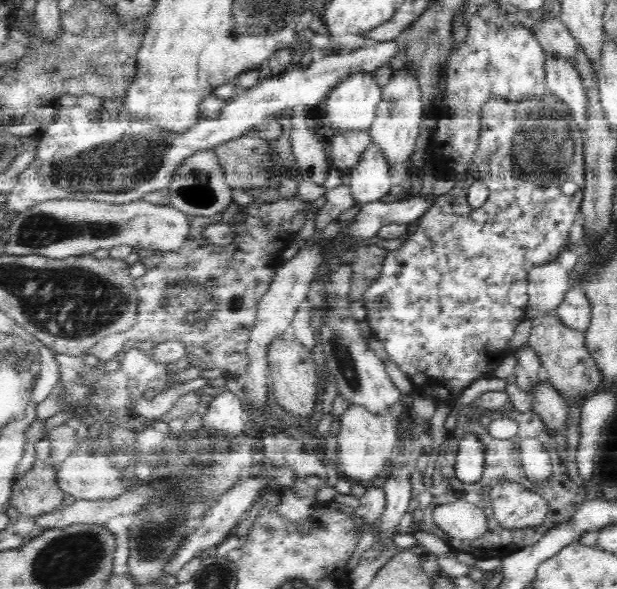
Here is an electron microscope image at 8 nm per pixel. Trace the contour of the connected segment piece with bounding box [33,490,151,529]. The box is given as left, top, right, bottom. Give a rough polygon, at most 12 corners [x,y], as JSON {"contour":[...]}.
{"contour":[[151,490],[118,499],[76,499],[33,520],[45,529],[106,525],[140,510]]}

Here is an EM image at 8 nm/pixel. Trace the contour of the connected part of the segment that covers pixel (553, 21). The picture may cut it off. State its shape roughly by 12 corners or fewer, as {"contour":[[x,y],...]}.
{"contour":[[538,18],[534,34],[545,55],[575,64],[577,41],[560,18]]}

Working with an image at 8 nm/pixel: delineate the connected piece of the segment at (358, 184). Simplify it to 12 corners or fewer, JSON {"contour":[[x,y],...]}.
{"contour":[[370,143],[348,174],[356,204],[390,192],[390,164]]}

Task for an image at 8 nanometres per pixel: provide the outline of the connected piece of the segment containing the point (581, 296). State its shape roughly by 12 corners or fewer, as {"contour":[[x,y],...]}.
{"contour":[[570,284],[554,310],[568,327],[585,332],[590,324],[586,293]]}

